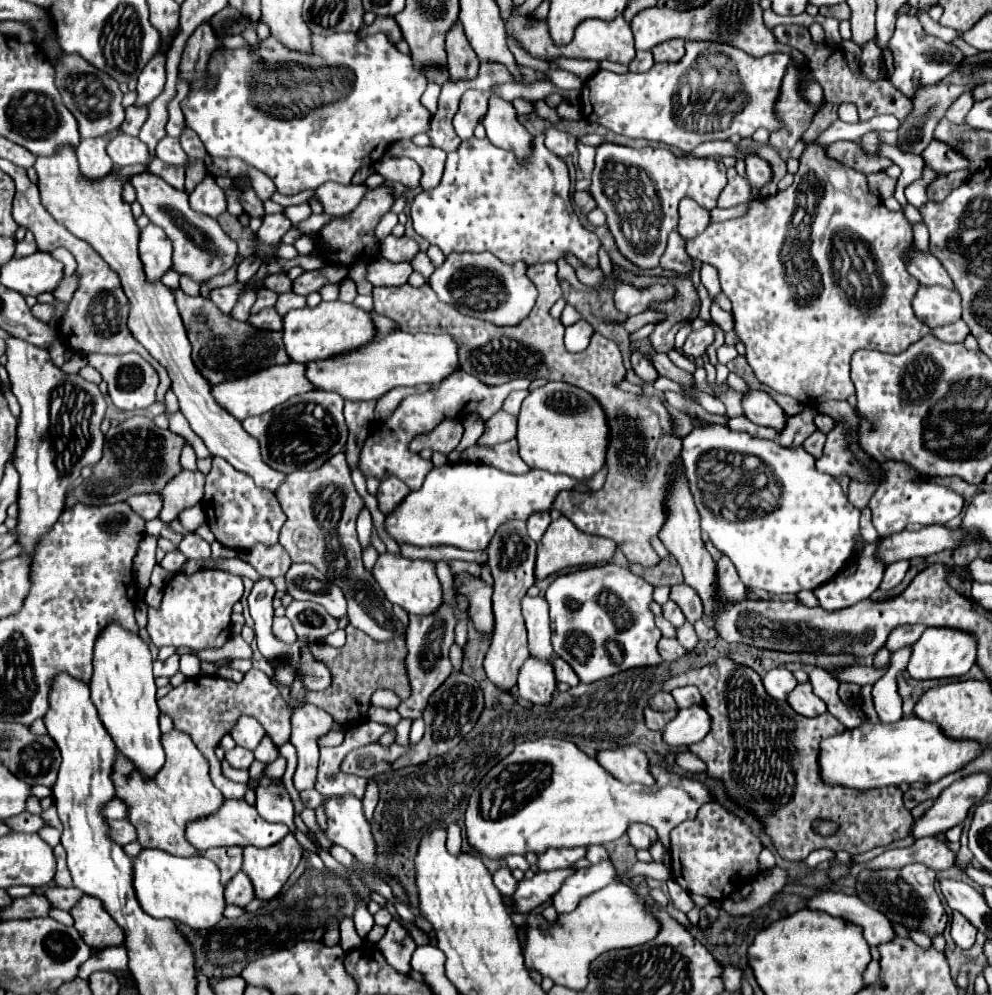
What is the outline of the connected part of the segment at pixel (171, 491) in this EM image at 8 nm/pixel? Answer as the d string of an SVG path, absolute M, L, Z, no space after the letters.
M185 469L181 471L181 477L169 481L169 485L165 485L165 489L161 491L165 499L165 505L159 513L161 521L167 525L173 519L177 519L179 513L185 508L201 503L203 483L205 483L205 477L199 471L185 471Z

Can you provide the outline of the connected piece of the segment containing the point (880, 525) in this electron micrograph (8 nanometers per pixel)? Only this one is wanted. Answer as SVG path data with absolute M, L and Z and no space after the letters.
M891 461L889 465L883 465L885 469L885 479L877 485L875 495L869 501L869 507L873 511L873 525L881 537L889 537L897 531L903 531L909 523L919 523L919 525L945 525L953 517L957 517L963 511L965 499L943 487L943 485L931 485L913 469Z

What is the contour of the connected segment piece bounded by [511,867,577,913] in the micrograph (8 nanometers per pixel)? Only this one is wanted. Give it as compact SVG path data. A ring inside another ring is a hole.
M567 867L561 871L553 871L553 873L537 873L531 879L519 881L517 897L511 897L511 901L515 903L515 909L521 913L529 913L531 909L543 905L561 889L563 881L575 871L577 869Z

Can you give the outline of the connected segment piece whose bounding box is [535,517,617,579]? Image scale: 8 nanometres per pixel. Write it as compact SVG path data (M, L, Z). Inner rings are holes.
M559 517L551 521L549 529L545 531L543 539L537 543L537 565L535 565L535 579L545 579L561 569L567 567L581 567L581 565L597 565L611 561L615 553L615 541L597 535L585 535L575 529L575 525L567 517Z

